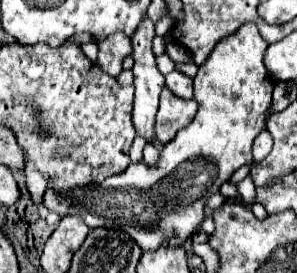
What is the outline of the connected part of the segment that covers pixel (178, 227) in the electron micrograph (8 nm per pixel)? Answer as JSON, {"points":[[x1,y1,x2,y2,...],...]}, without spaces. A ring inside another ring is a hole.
{"points":[[252,22,242,25,236,35,228,35,228,39,222,39,214,47,212,55,208,55,208,59,200,65,198,75,194,77,194,99,200,103,196,119,188,127,184,127,170,143,164,145,156,165,148,165,142,159,138,163,132,163,120,175,112,175,110,179,104,179,102,183,92,183,88,187,76,187,72,191,66,191,64,195,60,195,60,191,48,189,48,193,44,193,42,205,48,211,58,213,60,217,80,215,90,229,122,229,140,245,142,251,156,251,156,247,160,247,164,239,168,239,170,247,184,245,188,237,192,237,200,229,206,217,204,209,208,199,220,191,222,183,228,181,238,167,252,163,252,141,266,127,274,89,274,81,264,67,266,49,268,43,260,39,260,31,256,25]]}

